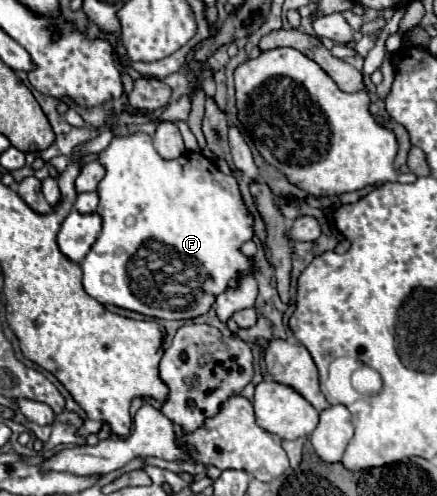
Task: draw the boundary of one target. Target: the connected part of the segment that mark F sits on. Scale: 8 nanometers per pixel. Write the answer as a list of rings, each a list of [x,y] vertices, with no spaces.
[[[134,133],[134,135],[128,135],[128,137],[114,137],[112,143],[100,153],[98,159],[106,169],[106,175],[102,179],[102,189],[98,191],[98,195],[100,195],[98,213],[102,217],[102,231],[100,231],[96,243],[92,245],[90,253],[80,263],[82,273],[84,273],[84,291],[90,297],[94,297],[100,303],[110,303],[110,305],[130,309],[130,311],[136,311],[136,313],[142,313],[142,315],[148,315],[148,317],[156,317],[156,319],[194,319],[194,317],[206,315],[212,309],[216,297],[226,293],[228,289],[236,287],[244,275],[256,273],[254,259],[246,257],[240,251],[240,247],[254,237],[254,215],[250,213],[250,209],[244,203],[238,181],[230,175],[224,175],[208,157],[204,157],[202,153],[186,151],[178,159],[162,159],[158,155],[158,151],[154,149],[150,135]]]

